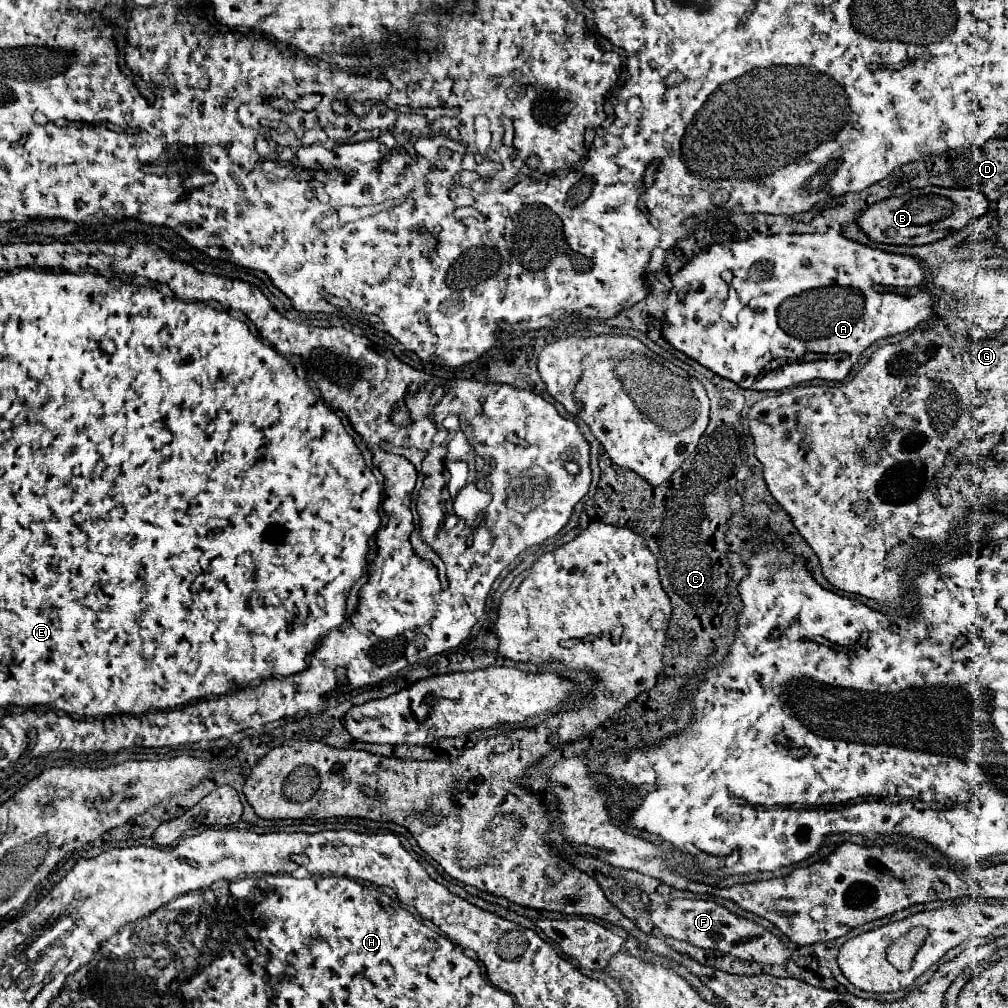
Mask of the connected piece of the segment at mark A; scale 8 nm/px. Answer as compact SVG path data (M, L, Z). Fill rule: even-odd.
M778 233L714 243L706 251L696 253L672 275L672 291L680 299L670 299L664 311L666 323L670 323L670 327L662 325L664 339L716 375L734 381L742 389L756 391L780 391L812 379L842 381L864 349L876 339L914 329L932 315L934 303L934 297L924 289L924 265L920 259L884 253L830 233ZM728 271L734 275L730 285L724 277ZM728 287L738 291L740 303L744 305L736 327L720 317ZM836 353L848 353L850 359L836 361L832 359Z

